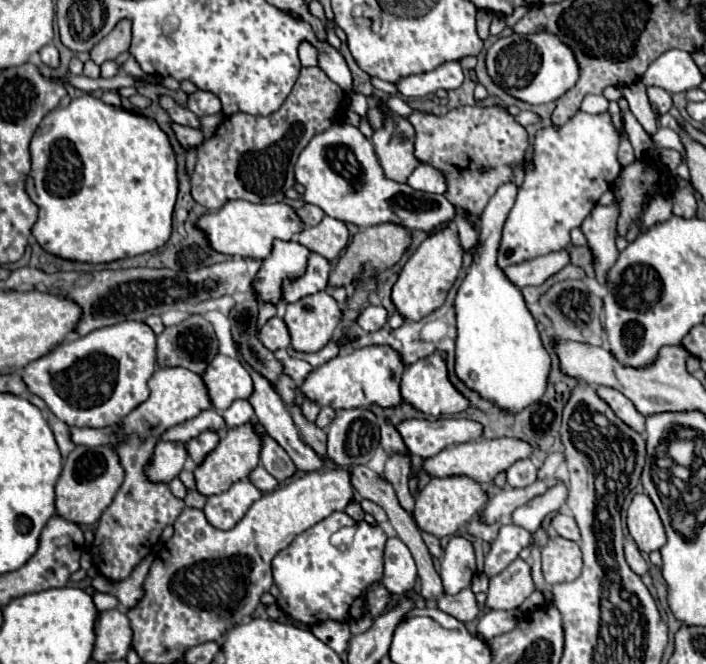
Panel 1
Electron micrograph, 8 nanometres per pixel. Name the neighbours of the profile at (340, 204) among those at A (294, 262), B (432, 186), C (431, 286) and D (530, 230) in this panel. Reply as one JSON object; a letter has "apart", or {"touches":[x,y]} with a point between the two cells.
{"A":"apart","B":{"touches":[423,191]},"C":{"touches":[441,226]},"D":"apart"}

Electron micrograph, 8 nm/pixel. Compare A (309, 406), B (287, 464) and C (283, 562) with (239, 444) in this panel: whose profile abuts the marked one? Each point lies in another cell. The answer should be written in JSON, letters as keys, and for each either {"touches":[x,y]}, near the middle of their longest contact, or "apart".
{"A":"apart","B":{"touches":[261,449]},"C":"apart"}

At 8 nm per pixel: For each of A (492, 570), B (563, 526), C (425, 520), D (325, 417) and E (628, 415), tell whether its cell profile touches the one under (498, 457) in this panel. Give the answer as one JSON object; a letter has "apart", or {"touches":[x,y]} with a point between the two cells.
{"A":"apart","B":"apart","C":{"touches":[461,475]},"D":"apart","E":"apart"}

